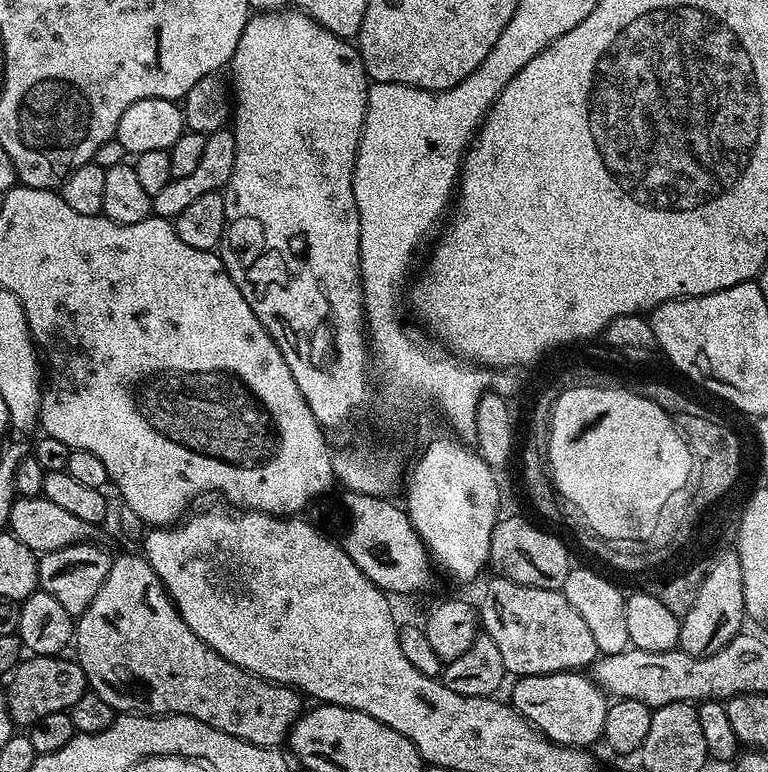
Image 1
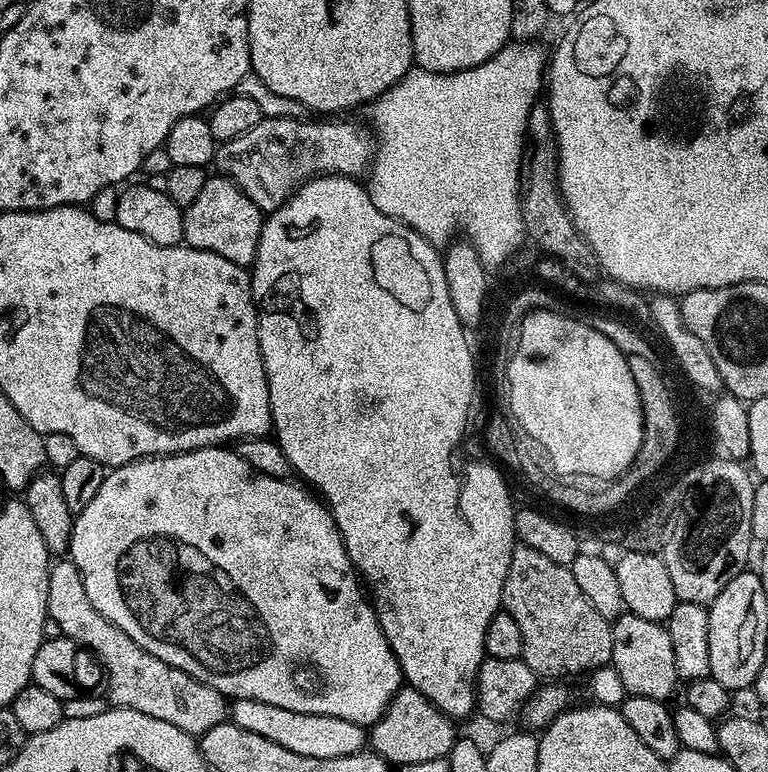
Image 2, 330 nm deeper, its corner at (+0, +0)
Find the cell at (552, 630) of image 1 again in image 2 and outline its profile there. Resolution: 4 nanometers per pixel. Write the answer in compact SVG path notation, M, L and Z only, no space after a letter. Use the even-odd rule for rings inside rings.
M517 543L512 550L510 570L506 570L500 603L503 611L514 618L518 630L522 630L522 658L526 666L536 672L537 677L564 678L560 676L572 676L575 672L591 674L598 668L611 665L614 650L611 623L602 618L602 614L598 614L594 606L590 606L586 594L582 594L578 582L574 582L574 574L569 565L550 562L550 558L538 554L538 550L530 550L530 546Z

